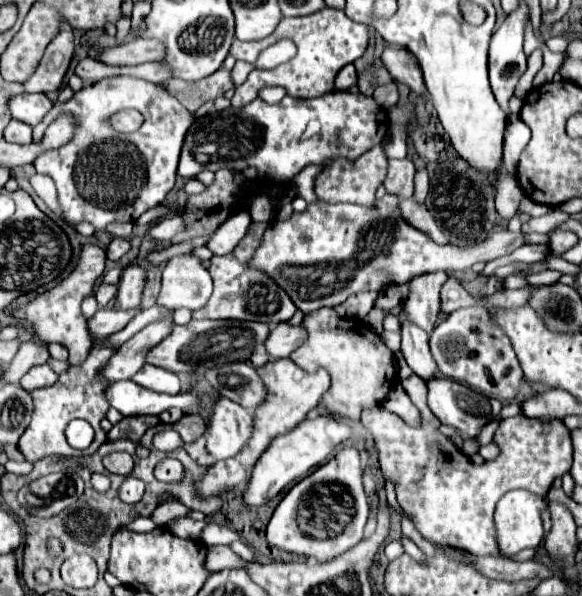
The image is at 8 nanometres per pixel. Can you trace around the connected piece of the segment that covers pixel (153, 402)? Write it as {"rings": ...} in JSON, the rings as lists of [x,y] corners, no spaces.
{"rings":[[[132,380],[114,382],[104,390],[104,396],[112,408],[116,408],[122,416],[140,416],[140,414],[160,414],[168,408],[190,408],[198,404],[198,398],[188,392],[180,394],[158,394],[146,390]]]}

